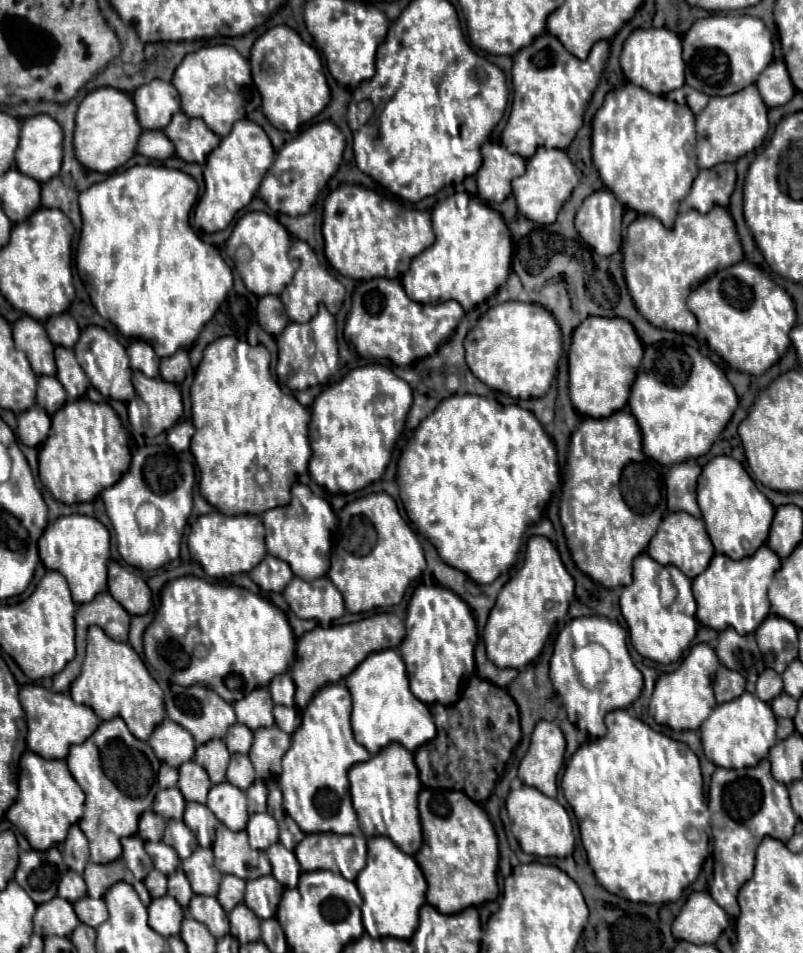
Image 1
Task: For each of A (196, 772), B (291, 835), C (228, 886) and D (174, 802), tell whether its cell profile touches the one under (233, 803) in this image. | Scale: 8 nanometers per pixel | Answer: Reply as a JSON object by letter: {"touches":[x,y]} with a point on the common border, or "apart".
{"A":{"touches":[207,794]},"B":"apart","C":"apart","D":"apart"}

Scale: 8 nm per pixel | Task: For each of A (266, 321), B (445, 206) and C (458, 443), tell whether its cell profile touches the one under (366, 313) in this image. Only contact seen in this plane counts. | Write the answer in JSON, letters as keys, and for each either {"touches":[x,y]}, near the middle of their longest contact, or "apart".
{"A":"apart","B":{"touches":[429,303]},"C":"apart"}

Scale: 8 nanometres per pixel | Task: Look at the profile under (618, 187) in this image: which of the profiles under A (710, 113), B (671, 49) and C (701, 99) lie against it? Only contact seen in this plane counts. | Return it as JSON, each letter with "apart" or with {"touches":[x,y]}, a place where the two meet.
{"A":{"touches":[695,143]},"B":{"touches":[645,89]},"C":{"touches":[680,104]}}

